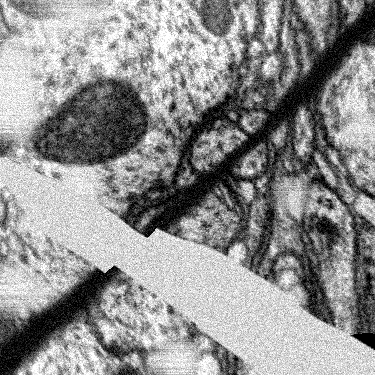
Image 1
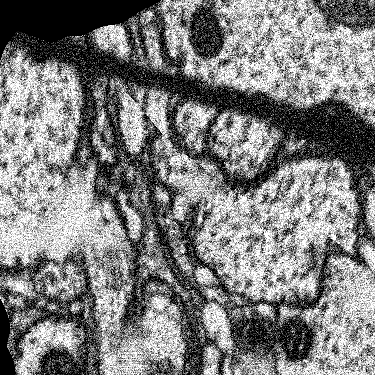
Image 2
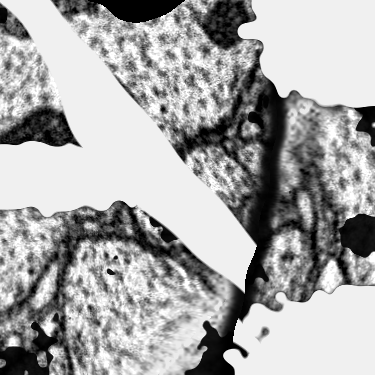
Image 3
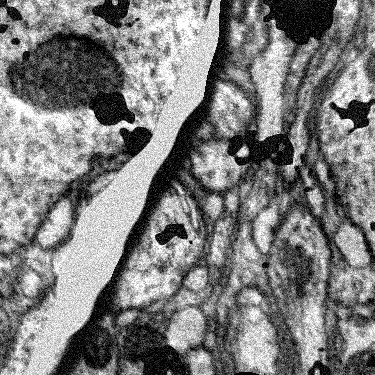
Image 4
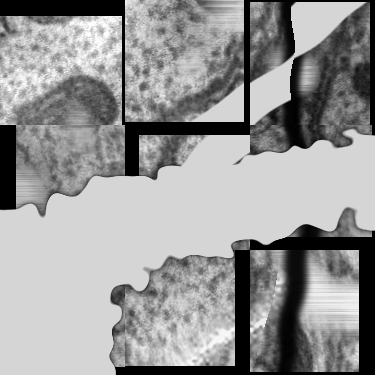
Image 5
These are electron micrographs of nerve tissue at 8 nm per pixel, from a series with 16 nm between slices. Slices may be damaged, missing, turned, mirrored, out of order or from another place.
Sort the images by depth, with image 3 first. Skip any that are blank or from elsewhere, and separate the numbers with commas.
3, 5, 2, 1, 4

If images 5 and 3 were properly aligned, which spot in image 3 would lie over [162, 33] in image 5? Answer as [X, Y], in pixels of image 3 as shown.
[173, 59]

